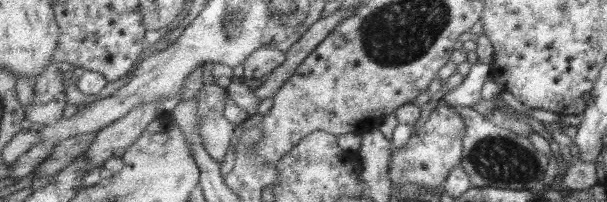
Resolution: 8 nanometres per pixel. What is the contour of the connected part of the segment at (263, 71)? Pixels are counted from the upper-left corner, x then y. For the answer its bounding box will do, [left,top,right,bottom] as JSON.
[243,47,288,80]

